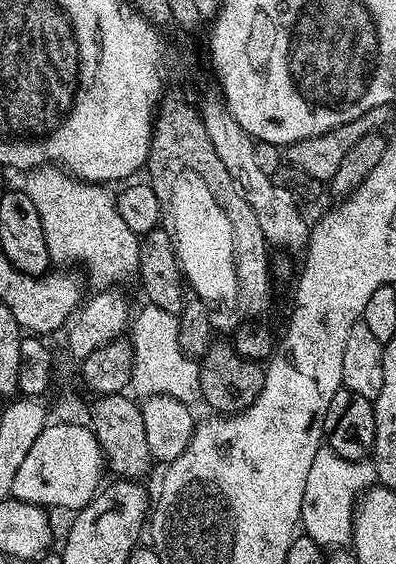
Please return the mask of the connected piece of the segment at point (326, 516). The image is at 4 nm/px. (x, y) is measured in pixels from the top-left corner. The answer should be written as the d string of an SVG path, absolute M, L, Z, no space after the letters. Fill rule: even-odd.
M322 447L311 463L303 489L299 523L304 534L315 539L322 547L346 546L352 540L356 502L365 490L377 482L377 468L371 459L345 460L332 449Z

